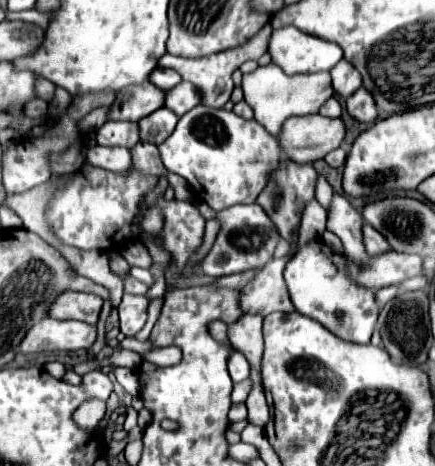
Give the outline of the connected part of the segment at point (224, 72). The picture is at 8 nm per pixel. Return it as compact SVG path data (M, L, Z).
M266 22L264 28L260 28L258 34L254 34L252 38L248 38L242 46L238 48L232 48L232 50L224 50L224 52L218 52L218 54L212 54L208 58L200 58L200 60L188 60L188 58L180 58L180 56L174 56L174 54L164 54L158 62L158 66L162 68L172 68L176 70L182 80L188 80L192 82L198 92L200 92L200 98L202 98L202 104L204 106L210 106L210 108L222 108L228 100L230 100L230 94L234 90L234 82L232 82L232 72L236 68L242 66L242 62L246 60L258 60L266 50L268 50L268 36L272 32L272 26L270 22Z

